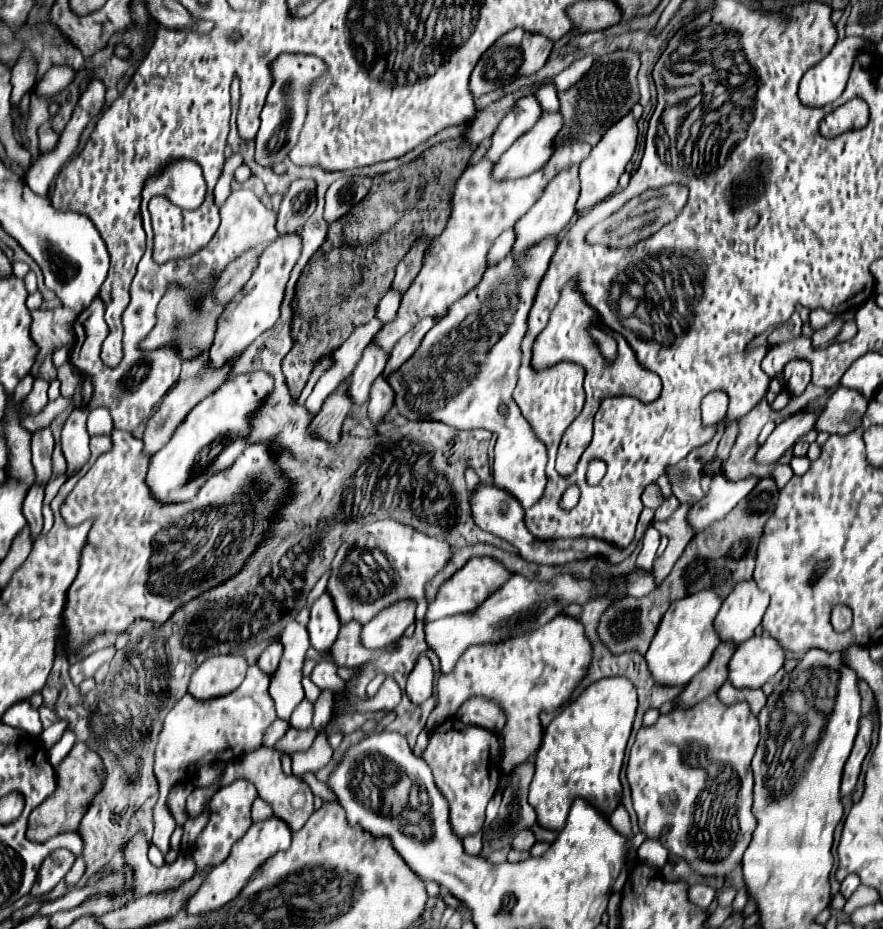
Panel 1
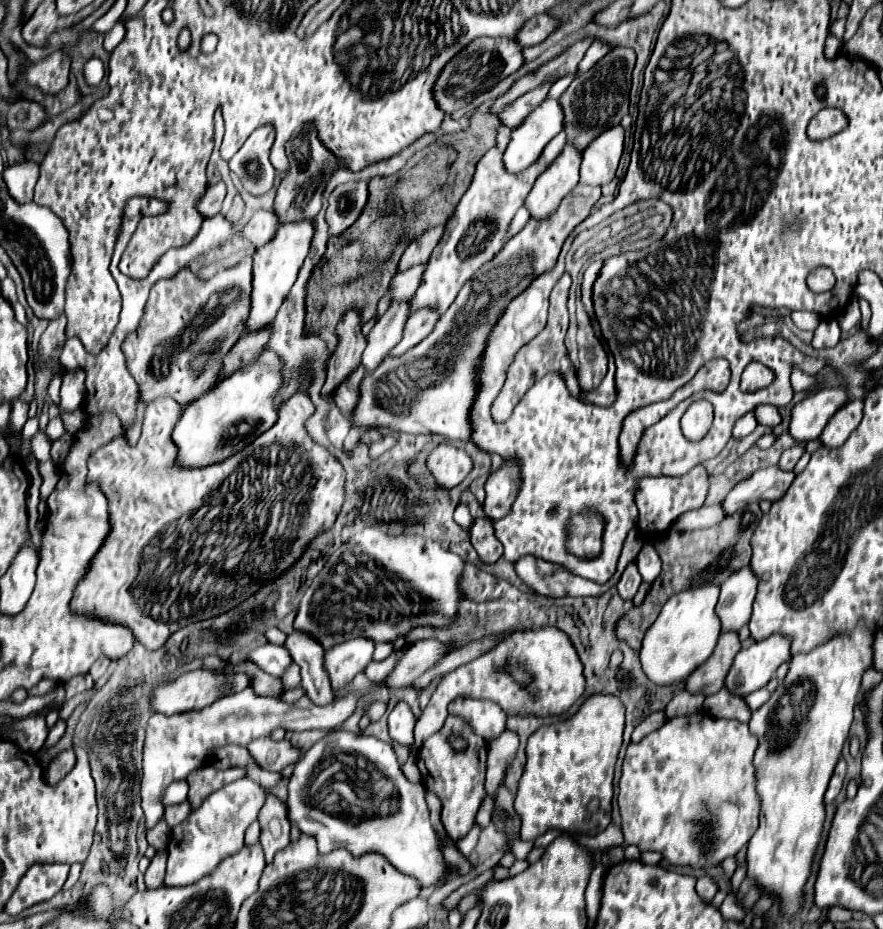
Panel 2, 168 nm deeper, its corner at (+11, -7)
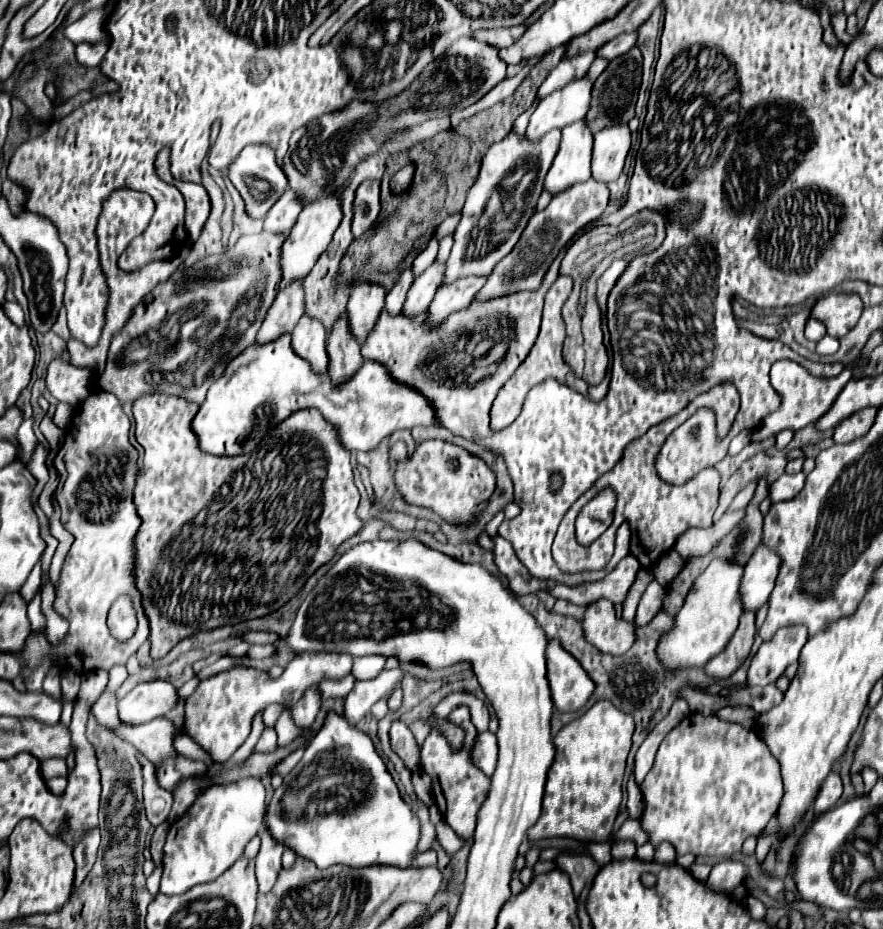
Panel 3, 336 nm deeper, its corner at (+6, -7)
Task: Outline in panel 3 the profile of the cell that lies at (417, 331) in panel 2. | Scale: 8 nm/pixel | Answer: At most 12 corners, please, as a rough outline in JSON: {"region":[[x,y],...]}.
{"region":[[469,276],[441,286],[429,306],[437,326],[469,306],[487,276]]}

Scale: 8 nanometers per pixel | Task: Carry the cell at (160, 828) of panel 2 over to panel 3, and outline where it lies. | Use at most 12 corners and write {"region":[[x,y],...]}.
{"region":[[169,824],[155,828],[151,838],[151,856],[155,866],[162,862],[161,850]]}

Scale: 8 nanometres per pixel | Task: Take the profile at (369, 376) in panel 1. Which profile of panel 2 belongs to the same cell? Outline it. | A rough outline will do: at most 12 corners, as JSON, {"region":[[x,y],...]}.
{"region":[[408,302],[390,304],[368,334],[366,374],[400,342]]}

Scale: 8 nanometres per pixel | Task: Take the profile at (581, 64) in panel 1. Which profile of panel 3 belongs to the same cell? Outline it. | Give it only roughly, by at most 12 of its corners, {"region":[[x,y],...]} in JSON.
{"region":[[637,32],[619,34],[597,50],[609,60],[637,44]]}

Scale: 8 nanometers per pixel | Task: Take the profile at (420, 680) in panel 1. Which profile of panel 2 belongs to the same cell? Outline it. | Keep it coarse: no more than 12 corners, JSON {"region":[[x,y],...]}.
{"region":[[404,700],[388,716],[390,736],[414,750],[414,718]]}

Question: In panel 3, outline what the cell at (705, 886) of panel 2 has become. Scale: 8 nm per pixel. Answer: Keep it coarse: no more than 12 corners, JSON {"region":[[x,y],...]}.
{"region":[[737,860],[713,866],[707,886],[729,894],[747,878]]}

